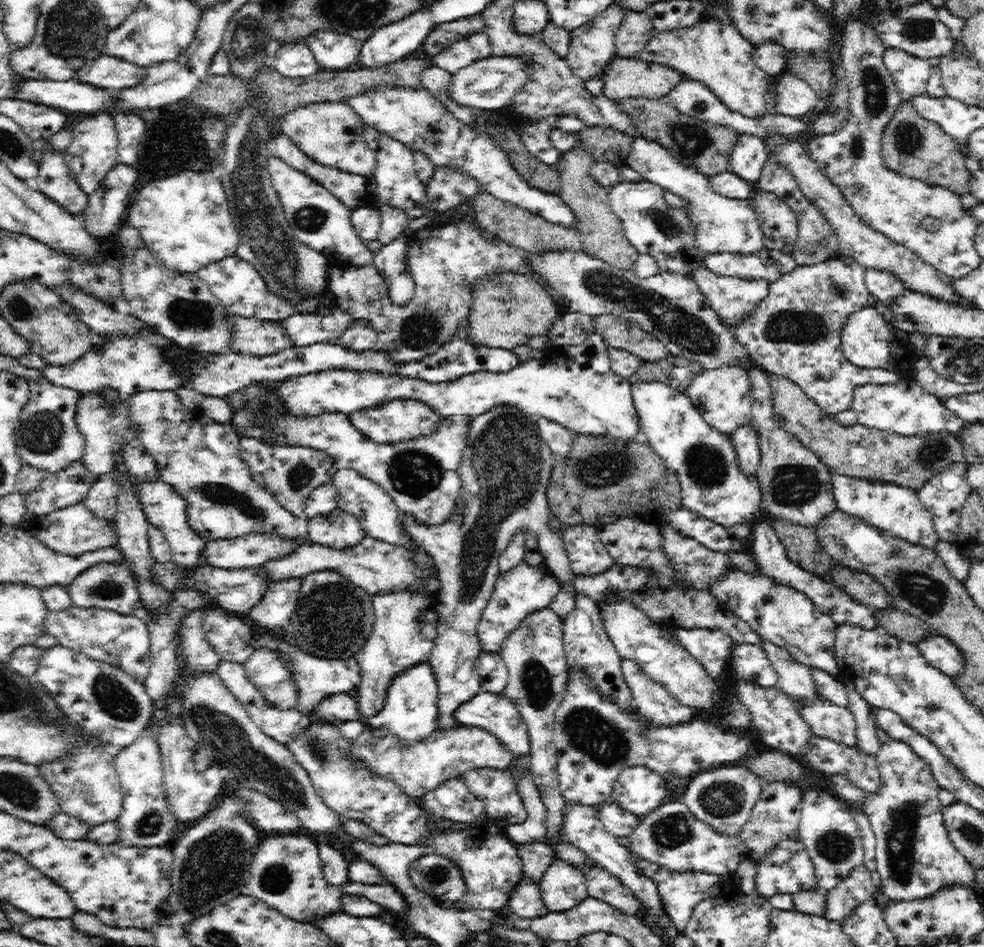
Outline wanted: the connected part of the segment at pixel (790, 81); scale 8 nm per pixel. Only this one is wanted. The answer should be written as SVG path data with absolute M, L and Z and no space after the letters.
M782 72L775 77L775 89L776 110L784 116L808 114L820 100L806 81L790 72Z

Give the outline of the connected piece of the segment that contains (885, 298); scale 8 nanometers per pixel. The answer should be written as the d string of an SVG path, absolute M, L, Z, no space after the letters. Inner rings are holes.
M865 269L864 278L871 299L882 306L890 307L891 300L905 290L902 281L895 274L885 270Z

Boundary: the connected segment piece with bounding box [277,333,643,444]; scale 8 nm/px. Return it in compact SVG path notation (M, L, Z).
M592 333L579 345L578 362L566 360L566 364L564 356L554 358L554 362L530 359L509 372L476 371L451 382L438 383L410 379L409 376L386 375L380 371L338 368L279 381L281 388L277 394L291 414L297 416L316 416L322 411L341 411L349 416L357 410L411 399L428 405L444 418L454 415L474 418L506 405L518 407L526 416L552 420L573 434L612 436L629 444L643 440L641 416L638 416L634 404L633 388L628 380L611 370L609 346L602 335Z

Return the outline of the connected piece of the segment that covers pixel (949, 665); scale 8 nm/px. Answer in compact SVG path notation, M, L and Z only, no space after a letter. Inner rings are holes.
M934 634L924 636L916 644L920 654L927 660L930 666L941 670L951 678L959 674L963 668L962 651L949 639Z

